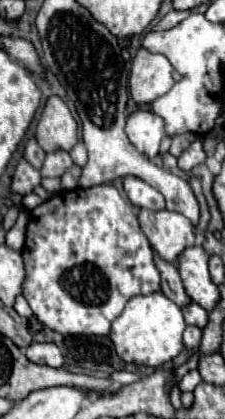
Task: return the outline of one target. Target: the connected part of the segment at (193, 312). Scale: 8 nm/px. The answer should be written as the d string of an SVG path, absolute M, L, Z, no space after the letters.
M190 302L188 308L182 308L182 314L184 314L186 324L196 324L196 326L204 328L208 322L208 312L204 308L200 308L196 302Z

